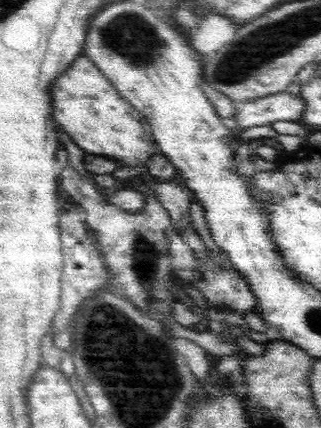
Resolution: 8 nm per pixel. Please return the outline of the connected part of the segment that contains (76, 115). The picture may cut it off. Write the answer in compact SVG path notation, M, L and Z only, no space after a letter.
M82 53L68 69L61 73L52 85L53 115L57 127L85 153L120 161L124 167L146 163L152 159L150 145L146 139L141 114L125 100L111 84L106 74Z

